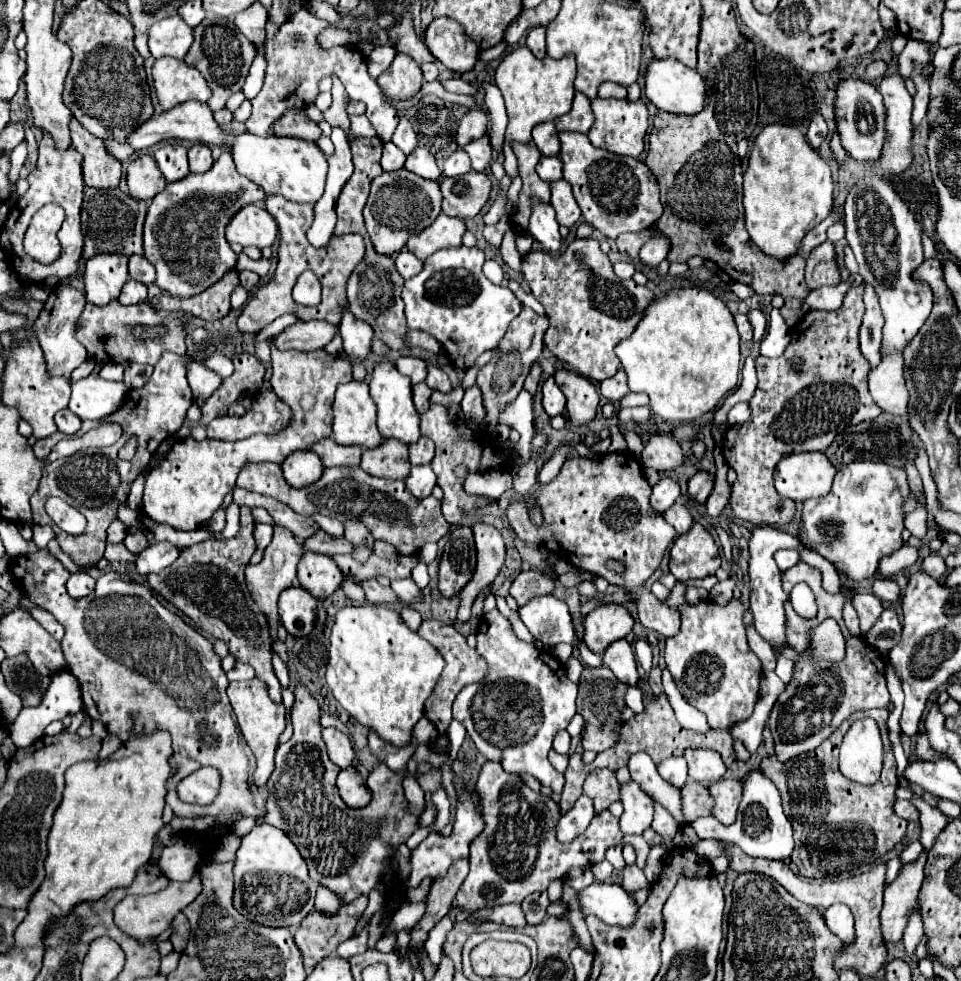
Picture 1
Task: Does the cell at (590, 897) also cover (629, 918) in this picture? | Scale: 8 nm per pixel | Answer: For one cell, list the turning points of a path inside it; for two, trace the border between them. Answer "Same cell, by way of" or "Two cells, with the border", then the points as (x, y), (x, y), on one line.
Same cell, by way of (606, 907)

